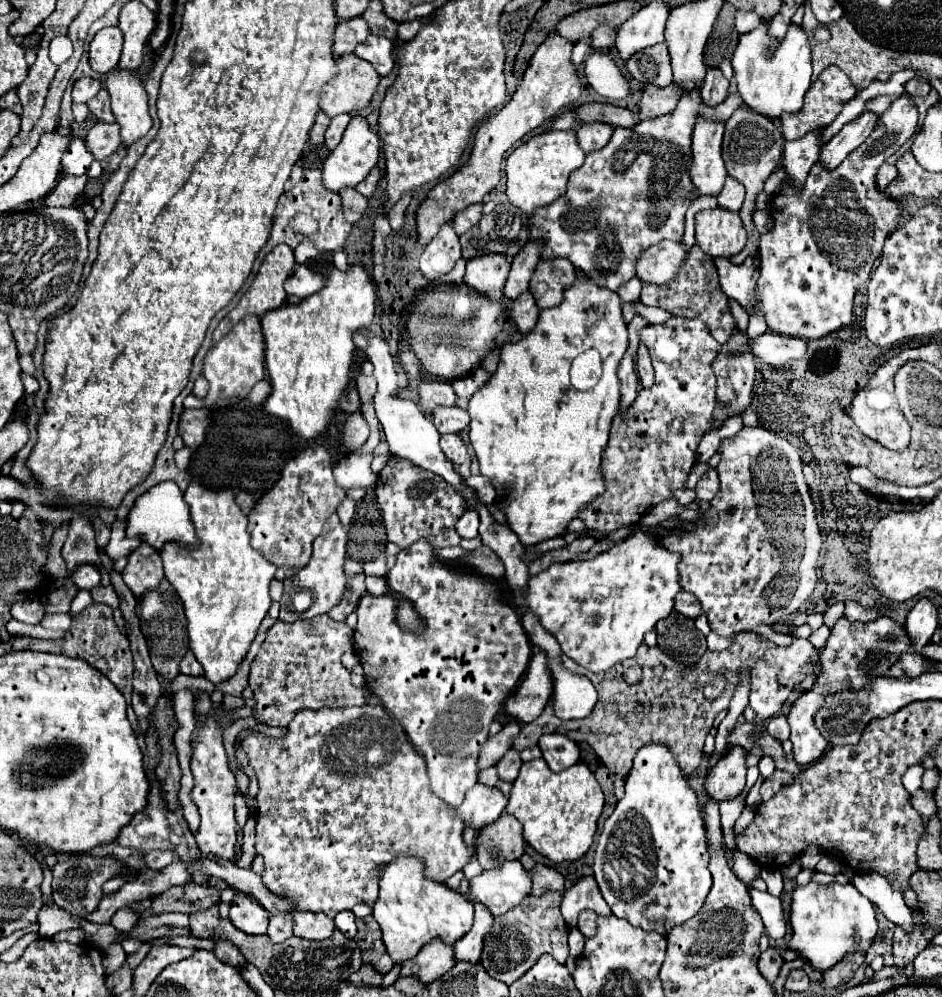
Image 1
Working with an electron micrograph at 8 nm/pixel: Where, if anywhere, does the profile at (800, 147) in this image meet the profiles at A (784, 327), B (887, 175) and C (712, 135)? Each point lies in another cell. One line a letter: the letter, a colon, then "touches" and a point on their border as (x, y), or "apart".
A: touches (805, 179)
B: apart
C: apart

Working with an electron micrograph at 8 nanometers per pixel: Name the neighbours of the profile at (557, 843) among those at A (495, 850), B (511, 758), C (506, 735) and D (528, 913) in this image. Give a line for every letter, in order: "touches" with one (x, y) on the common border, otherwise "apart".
A: touches (519, 822)
B: touches (518, 772)
C: apart
D: apart

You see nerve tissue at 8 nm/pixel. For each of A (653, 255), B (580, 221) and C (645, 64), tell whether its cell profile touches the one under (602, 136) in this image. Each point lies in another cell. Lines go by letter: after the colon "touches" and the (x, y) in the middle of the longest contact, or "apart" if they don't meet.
A: apart
B: touches (605, 145)
C: apart

